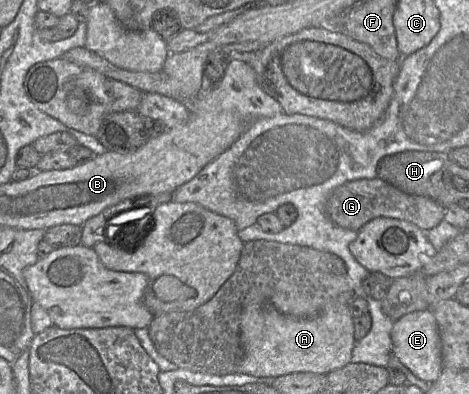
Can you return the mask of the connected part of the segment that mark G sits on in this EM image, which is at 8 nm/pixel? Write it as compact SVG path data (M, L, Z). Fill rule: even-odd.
M375 178L350 181L333 189L326 199L325 213L335 225L354 231L380 217L406 221L422 230L429 230L444 219L445 208L430 198L406 194Z

